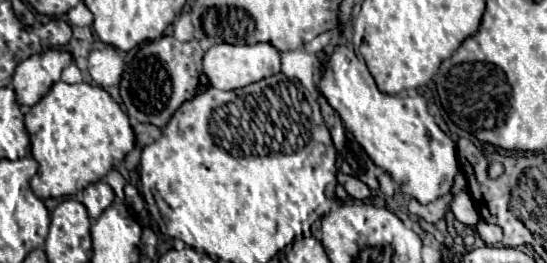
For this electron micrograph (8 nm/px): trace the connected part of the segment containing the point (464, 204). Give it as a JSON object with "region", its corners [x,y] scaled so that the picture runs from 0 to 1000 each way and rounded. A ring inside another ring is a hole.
{"region":[[[854,719],[845,726],[837,749],[830,749],[823,795],[826,795],[830,825],[834,825],[841,848],[856,856],[856,863],[867,863],[867,856],[878,840],[878,817],[874,817],[874,802],[870,802],[867,779],[863,779],[863,749]]]}

